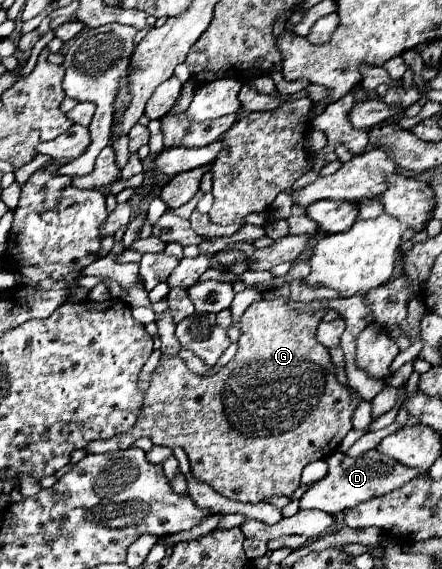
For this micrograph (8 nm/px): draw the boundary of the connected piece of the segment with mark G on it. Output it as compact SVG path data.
M285 281L273 291L281 295L277 299L261 299L249 305L243 313L239 327L241 339L237 355L209 377L193 373L181 357L161 355L157 369L151 373L149 389L145 393L145 405L137 417L137 423L117 437L107 441L91 441L87 453L107 453L129 449L139 437L149 437L153 445L183 447L189 457L191 471L199 483L211 485L227 499L241 503L259 503L265 495L289 497L301 483L301 471L307 463L327 459L337 451L341 439L351 431L351 415L357 407L357 399L349 395L349 387L343 387L331 365L329 351L317 341L317 325L329 309L297 311L287 303L291 283Z

